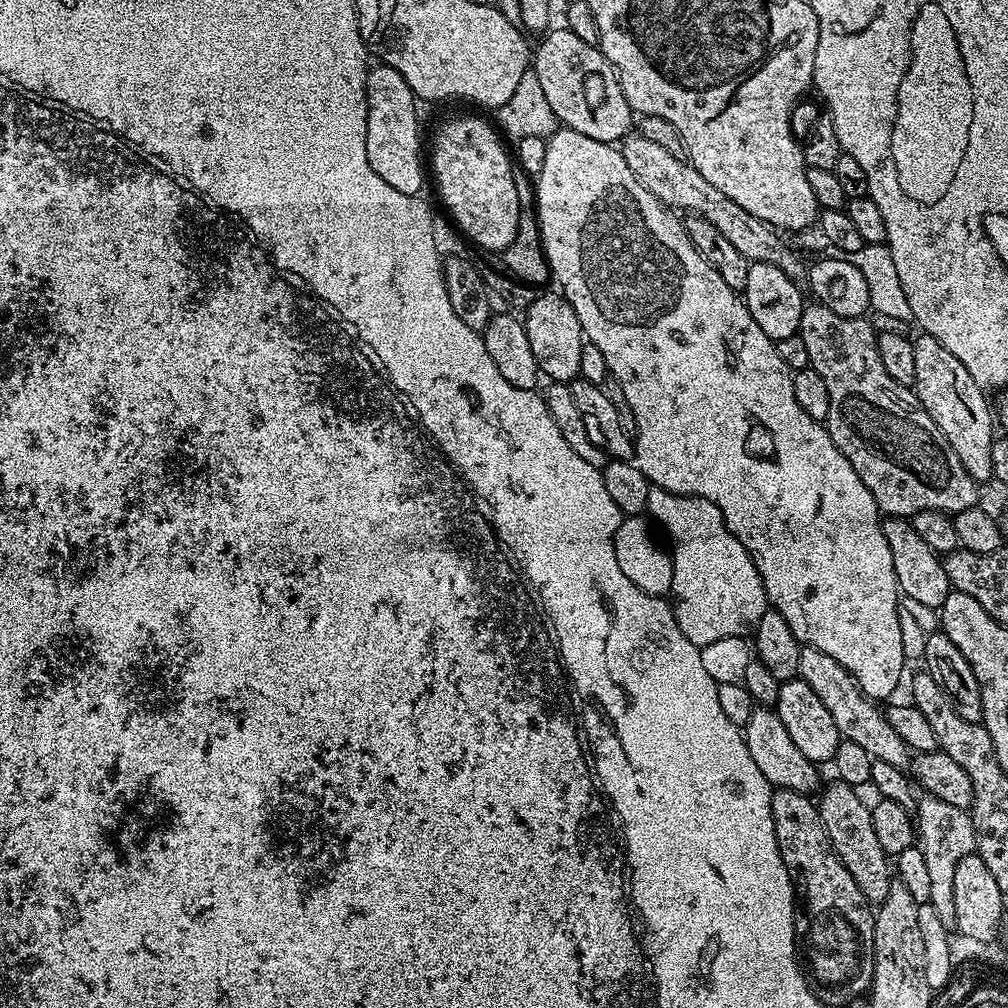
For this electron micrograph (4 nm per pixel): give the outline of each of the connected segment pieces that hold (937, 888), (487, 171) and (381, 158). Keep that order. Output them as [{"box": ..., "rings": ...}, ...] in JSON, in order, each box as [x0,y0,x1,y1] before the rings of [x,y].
[{"box":[914,794,976,926],"rings":[[[927,794],[919,797],[914,813],[914,823],[918,833],[918,846],[922,850],[922,858],[926,858],[926,867],[930,873],[930,898],[928,903],[934,906],[938,918],[949,926],[955,925],[954,918],[954,868],[962,858],[973,855],[976,852],[976,831],[972,825],[971,815],[965,809],[958,806],[950,806],[950,802],[942,802],[942,798]]]},{"box":[430,116,520,254],"rings":[[[456,116],[446,121],[432,140],[430,176],[436,179],[440,200],[448,207],[453,222],[478,247],[500,254],[518,234],[520,203],[512,177],[513,157],[509,149],[504,149],[501,133],[493,128],[476,116]]]},{"box":[366,62,426,196],"rings":[[[380,62],[368,69],[366,98],[366,158],[370,158],[374,174],[402,194],[420,196],[424,176],[426,180],[426,168],[420,165],[420,120],[416,117],[418,97],[412,93],[406,78],[402,78],[398,70]]]}]

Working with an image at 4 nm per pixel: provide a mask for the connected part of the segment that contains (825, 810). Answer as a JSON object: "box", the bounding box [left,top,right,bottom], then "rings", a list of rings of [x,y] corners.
{"box":[818,778,894,906],"rings":[[[836,778],[833,781],[833,784],[825,783],[818,796],[820,817],[826,826],[826,834],[830,838],[832,848],[838,854],[842,866],[846,866],[846,870],[850,870],[850,878],[854,878],[858,890],[862,890],[862,894],[868,899],[869,904],[879,906],[886,898],[886,894],[890,894],[890,886],[894,882],[890,858],[878,843],[869,801],[864,801],[856,793],[859,791],[845,780]]]}

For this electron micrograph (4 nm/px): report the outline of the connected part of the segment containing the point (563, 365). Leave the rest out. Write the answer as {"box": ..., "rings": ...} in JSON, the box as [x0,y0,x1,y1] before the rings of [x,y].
{"box":[523,290,586,382],"rings":[[[556,290],[543,292],[536,295],[534,302],[523,313],[526,338],[530,342],[530,350],[534,350],[534,358],[541,373],[549,381],[571,382],[580,376],[582,346],[586,337],[578,322],[578,314],[574,314],[570,302],[563,294]]]}

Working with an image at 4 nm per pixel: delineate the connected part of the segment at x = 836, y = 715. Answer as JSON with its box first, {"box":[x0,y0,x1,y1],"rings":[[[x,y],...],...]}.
{"box":[798,647,910,766],"rings":[[[801,647],[798,654],[798,670],[800,671],[799,679],[804,680],[806,686],[810,686],[810,690],[814,690],[814,694],[818,694],[822,706],[826,706],[826,710],[830,710],[830,718],[834,718],[834,726],[838,726],[843,739],[858,742],[858,746],[862,746],[862,750],[866,750],[866,754],[870,754],[873,760],[901,766],[907,765],[908,756],[910,760],[908,744],[894,732],[894,726],[890,726],[887,715],[881,709],[880,712],[876,709],[879,707],[869,700],[868,695],[858,686],[856,679],[841,664],[834,662],[834,658],[830,658],[830,654],[822,654],[822,650],[817,648]]]}

